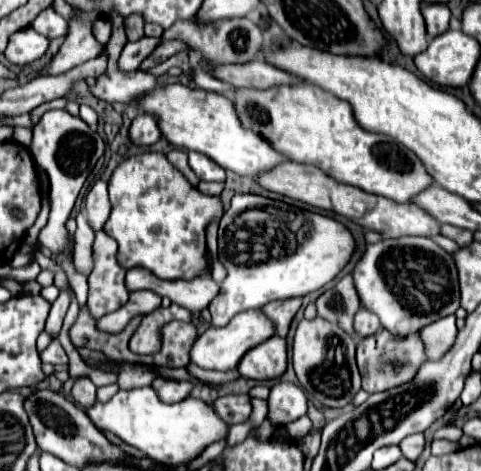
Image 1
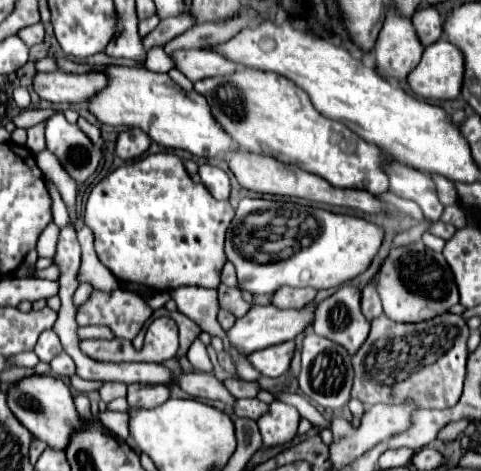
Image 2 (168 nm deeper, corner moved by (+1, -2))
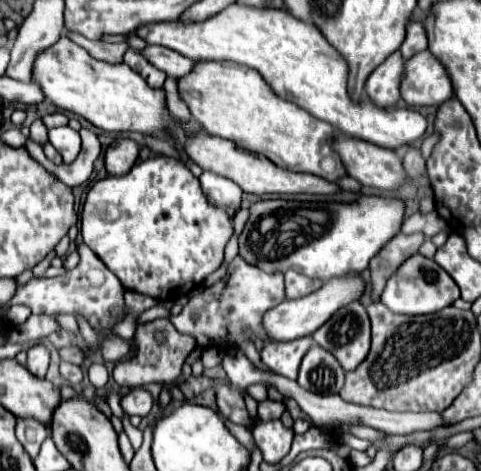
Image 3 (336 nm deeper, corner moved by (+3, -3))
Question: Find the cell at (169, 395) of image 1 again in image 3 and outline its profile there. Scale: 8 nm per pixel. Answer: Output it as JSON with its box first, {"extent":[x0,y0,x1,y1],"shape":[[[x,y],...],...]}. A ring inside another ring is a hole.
{"extent":[121,387,153,417],"shape":[[[133,387],[129,389],[127,395],[123,395],[121,399],[121,407],[127,415],[139,415],[139,417],[147,417],[151,413],[153,407],[153,395],[143,389],[143,387]]]}

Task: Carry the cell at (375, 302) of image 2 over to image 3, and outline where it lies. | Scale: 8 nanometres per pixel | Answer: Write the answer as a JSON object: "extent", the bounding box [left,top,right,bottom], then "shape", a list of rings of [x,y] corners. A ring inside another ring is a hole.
{"extent":[369,233,425,303],"shape":[[[397,233],[369,263],[369,271],[371,271],[371,301],[377,303],[381,301],[381,293],[383,287],[387,283],[387,279],[397,271],[397,265],[401,265],[401,261],[405,261],[409,255],[417,253],[417,249],[421,247],[421,243],[425,241],[425,237],[421,233],[415,235],[403,235]]]}

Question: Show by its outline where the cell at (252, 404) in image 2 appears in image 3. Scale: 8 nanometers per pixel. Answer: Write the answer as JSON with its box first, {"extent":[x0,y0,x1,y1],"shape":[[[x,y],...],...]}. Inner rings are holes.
{"extent":[257,401,285,421],"shape":[[[261,401],[259,403],[259,411],[257,411],[257,419],[259,421],[269,421],[269,419],[279,419],[281,413],[285,411],[285,403],[277,403],[277,401]]]}

